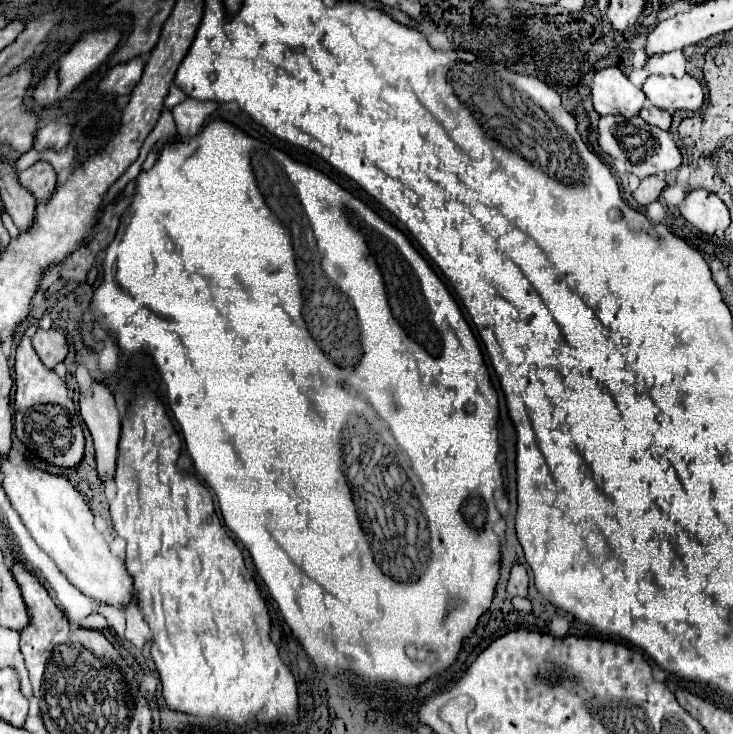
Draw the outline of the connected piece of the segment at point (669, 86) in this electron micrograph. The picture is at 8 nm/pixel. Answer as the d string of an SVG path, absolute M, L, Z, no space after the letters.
M689 74L683 78L675 76L649 76L645 86L645 96L649 102L661 110L675 112L675 110L699 110L705 102L703 86Z

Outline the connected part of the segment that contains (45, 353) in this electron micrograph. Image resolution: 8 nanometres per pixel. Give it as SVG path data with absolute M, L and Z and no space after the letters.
M37 330L31 342L37 356L47 368L53 368L55 364L63 362L63 358L67 356L67 342L63 332L59 330Z

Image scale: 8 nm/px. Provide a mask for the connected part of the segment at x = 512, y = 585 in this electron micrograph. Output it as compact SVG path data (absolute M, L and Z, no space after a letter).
M515 564L511 568L511 578L509 578L509 584L507 584L507 592L509 592L511 598L515 598L515 596L527 598L529 596L529 574L527 574L525 566Z

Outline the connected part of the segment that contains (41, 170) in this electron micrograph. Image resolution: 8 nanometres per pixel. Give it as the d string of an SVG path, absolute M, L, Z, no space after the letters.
M35 162L31 168L23 170L17 174L17 180L23 188L27 188L37 202L49 200L55 194L55 170L51 168L49 162Z

